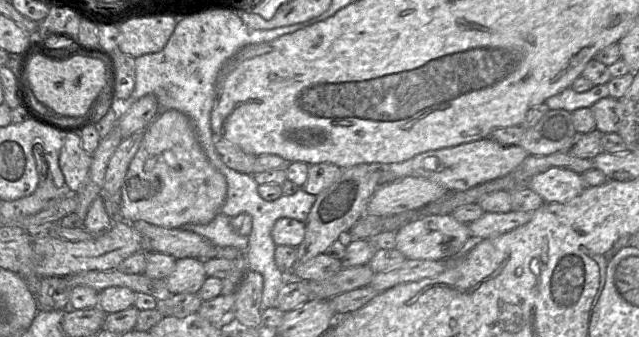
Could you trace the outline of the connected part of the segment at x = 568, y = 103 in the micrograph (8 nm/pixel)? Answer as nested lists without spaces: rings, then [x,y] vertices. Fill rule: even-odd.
[[[607,84],[593,86],[585,92],[576,92],[568,87],[546,99],[544,102],[549,109],[565,109],[569,112],[586,107],[590,108],[597,101],[609,96]]]

